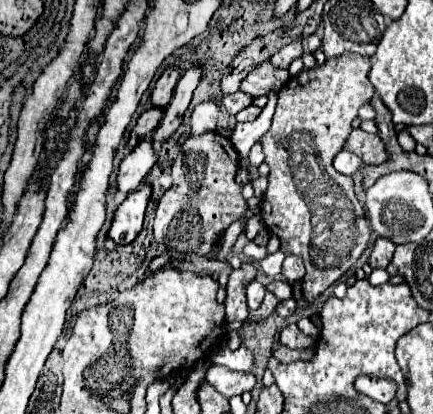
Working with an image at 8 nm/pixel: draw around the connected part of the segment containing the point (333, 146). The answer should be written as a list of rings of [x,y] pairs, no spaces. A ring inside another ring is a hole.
[[[343,54],[339,58],[329,58],[323,66],[315,66],[313,70],[303,70],[279,90],[271,128],[261,138],[265,162],[271,168],[269,186],[261,202],[261,220],[265,222],[267,230],[281,240],[281,250],[285,254],[297,254],[303,258],[307,270],[303,276],[303,296],[309,302],[337,282],[341,274],[345,274],[359,260],[371,236],[361,204],[355,198],[351,176],[339,174],[331,164],[351,134],[351,122],[357,118],[359,108],[375,94],[367,78],[369,68],[369,58],[359,54]]]

